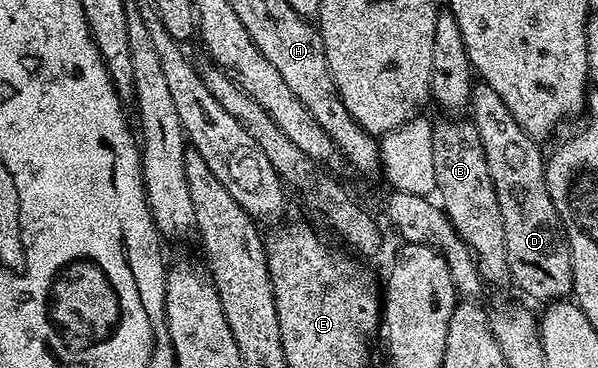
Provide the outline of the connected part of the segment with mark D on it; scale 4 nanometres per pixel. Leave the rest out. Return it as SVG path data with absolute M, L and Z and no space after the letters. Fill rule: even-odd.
M476 85L469 106L472 111L475 109L473 121L501 206L506 259L509 260L512 281L519 282L524 292L535 300L552 302L566 299L574 289L572 254L563 222L553 208L553 200L545 184L545 154L539 151L540 143L523 131L517 120L513 120L509 108L505 108L505 100L501 100L493 88Z

